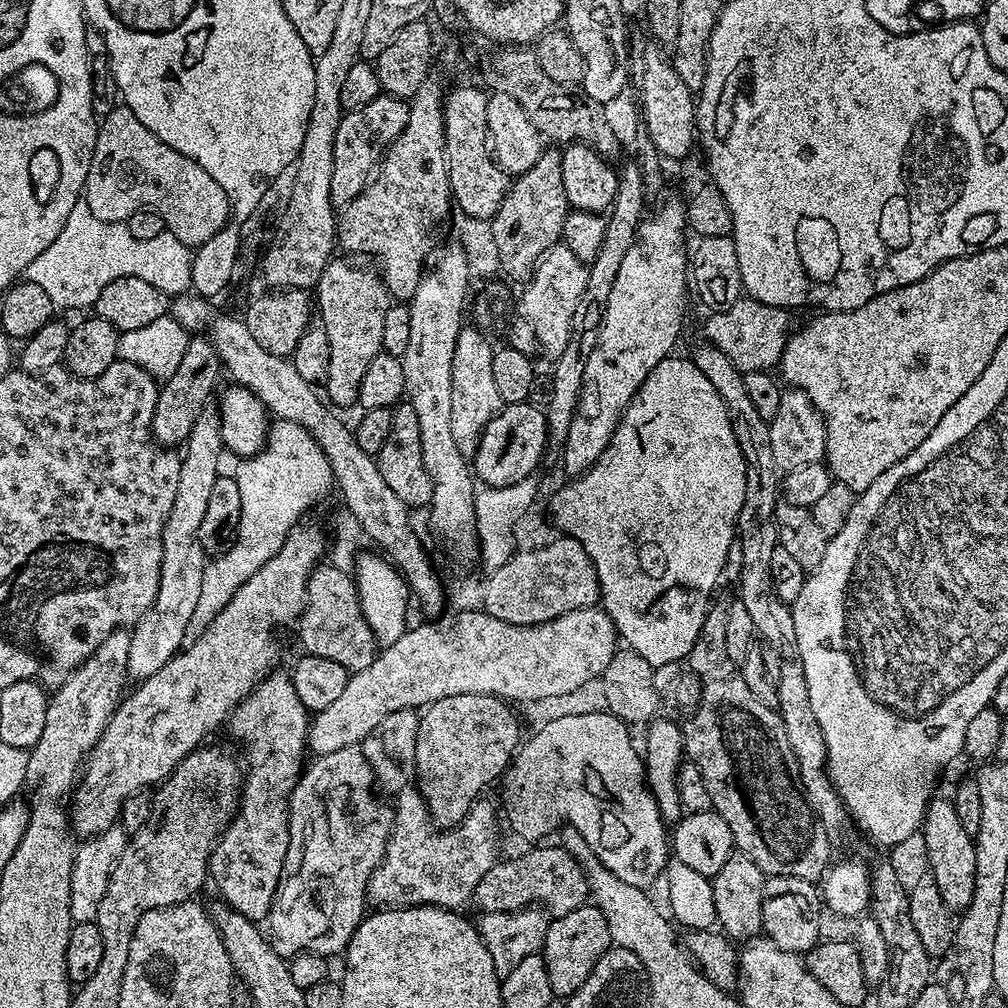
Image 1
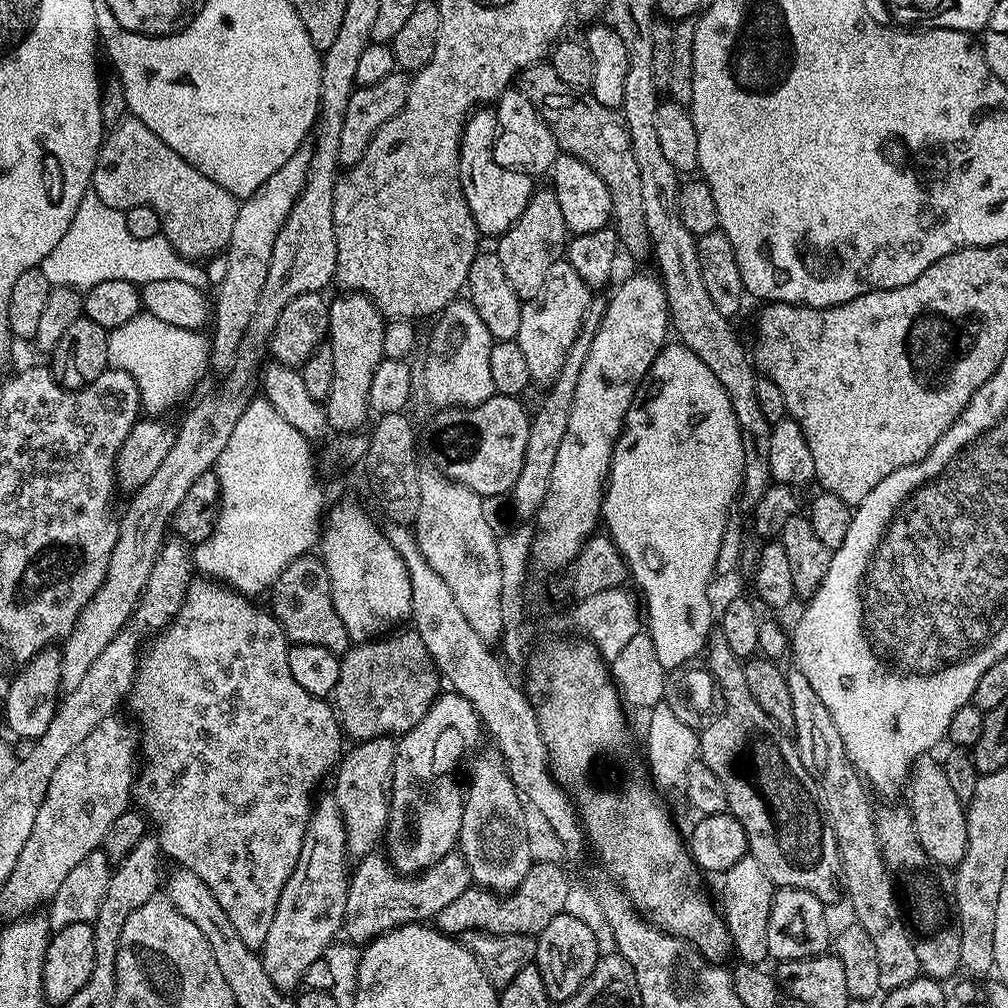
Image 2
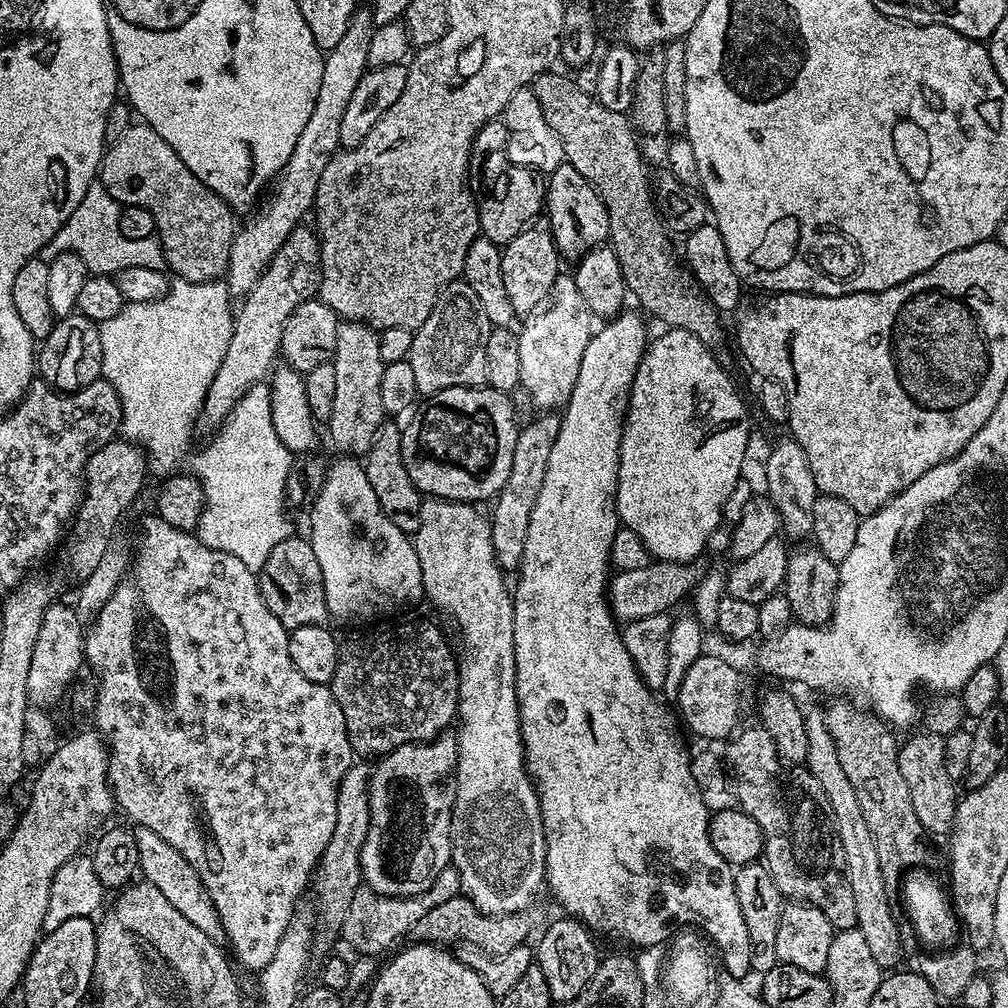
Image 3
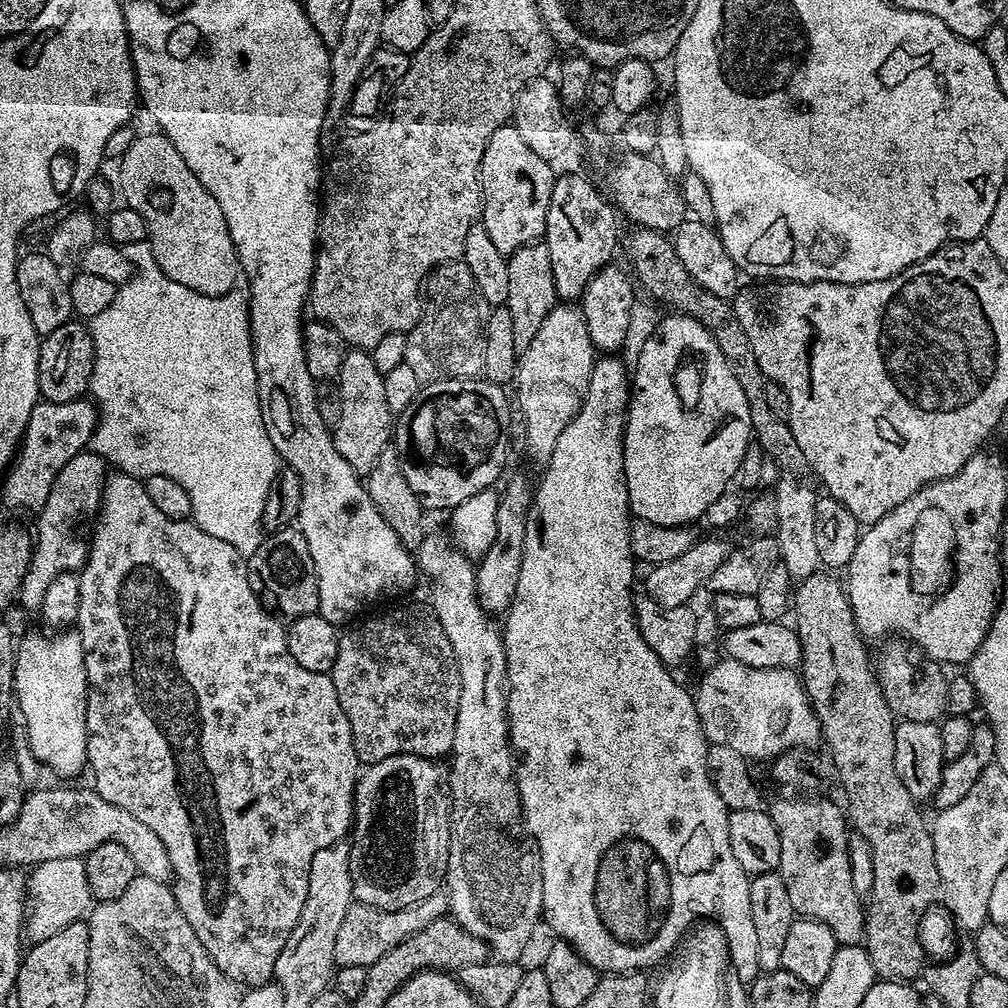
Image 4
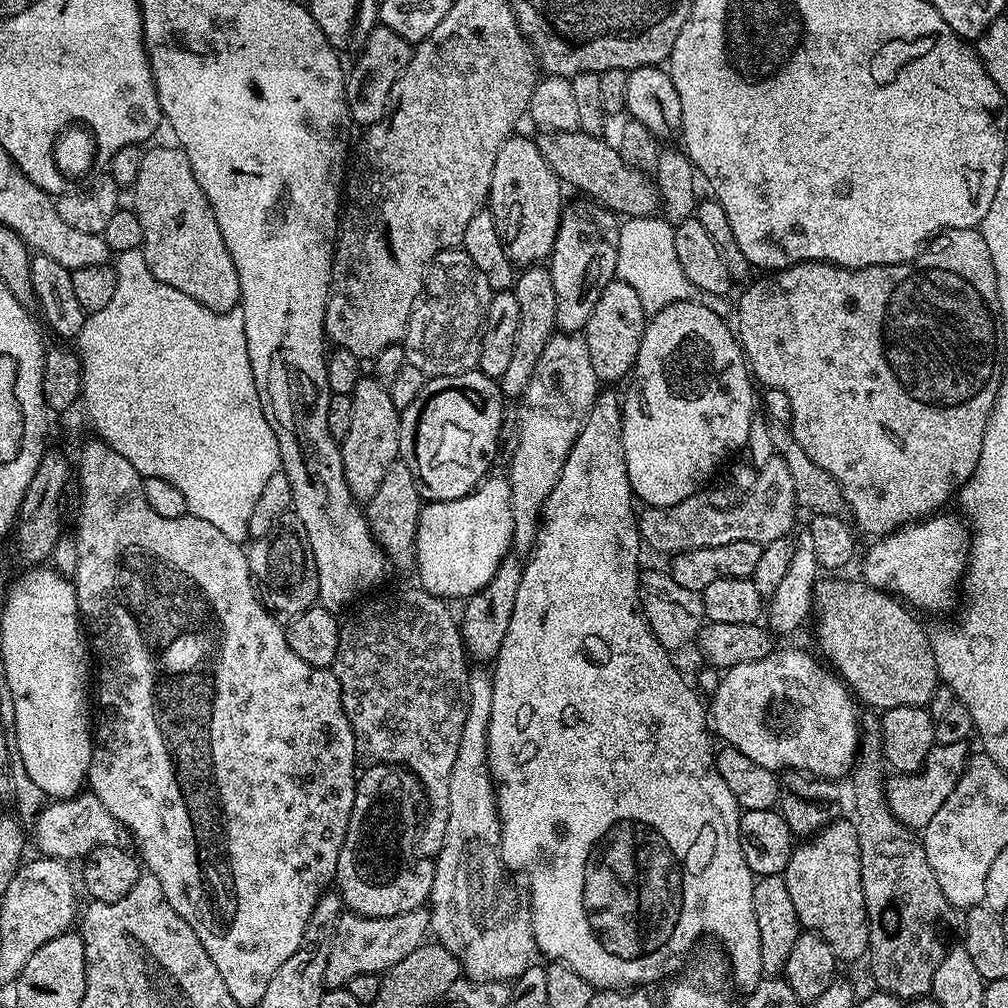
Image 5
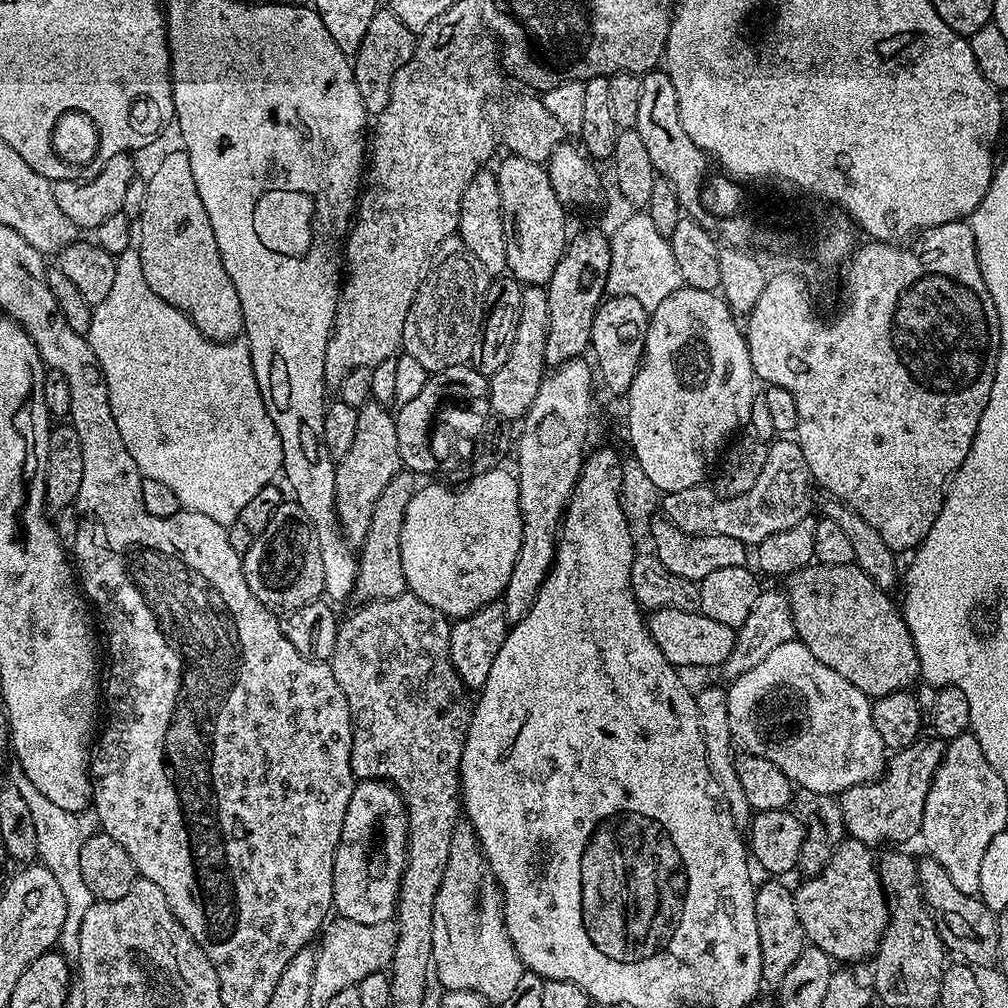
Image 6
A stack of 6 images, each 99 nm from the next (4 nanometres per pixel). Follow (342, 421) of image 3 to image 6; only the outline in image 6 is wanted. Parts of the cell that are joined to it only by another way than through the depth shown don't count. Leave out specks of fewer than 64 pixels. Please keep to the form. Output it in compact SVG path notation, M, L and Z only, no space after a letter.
M375 402L363 404L356 413L358 423L354 442L350 442L350 450L339 457L334 478L339 534L352 546L363 544L366 530L370 530L370 518L374 518L374 505L378 503L382 490L386 490L390 478L402 470L395 415L385 405Z

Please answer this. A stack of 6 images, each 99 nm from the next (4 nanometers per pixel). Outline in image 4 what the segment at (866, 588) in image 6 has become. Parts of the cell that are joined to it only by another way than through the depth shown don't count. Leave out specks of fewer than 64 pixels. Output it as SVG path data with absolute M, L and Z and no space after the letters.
M892 638L885 644L888 645L885 646L880 661L875 661L874 669L893 716L910 722L937 723L947 713L949 677L940 673L941 665L936 662L924 662L920 668L916 661L917 653L911 643Z

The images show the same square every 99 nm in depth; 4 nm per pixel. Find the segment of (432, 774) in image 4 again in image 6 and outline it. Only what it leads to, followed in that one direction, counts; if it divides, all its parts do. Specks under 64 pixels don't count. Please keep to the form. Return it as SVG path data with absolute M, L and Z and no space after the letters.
M362 780L350 794L342 834L334 854L334 894L332 906L341 920L366 922L366 926L389 923L396 914L396 899L400 897L400 883L404 865L408 862L408 811L398 789L384 780Z

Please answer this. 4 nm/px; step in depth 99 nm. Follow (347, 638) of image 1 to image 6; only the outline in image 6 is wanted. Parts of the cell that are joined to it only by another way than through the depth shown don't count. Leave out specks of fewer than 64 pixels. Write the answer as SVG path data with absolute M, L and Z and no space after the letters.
M285 502L274 510L266 530L254 538L254 546L242 553L246 586L262 606L277 614L287 614L324 596L322 554L316 529L295 502Z

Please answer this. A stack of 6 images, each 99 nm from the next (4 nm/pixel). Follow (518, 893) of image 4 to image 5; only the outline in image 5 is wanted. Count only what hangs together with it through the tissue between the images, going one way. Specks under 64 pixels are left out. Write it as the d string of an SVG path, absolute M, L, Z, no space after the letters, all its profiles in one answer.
M476 667L468 673L466 722L462 738L458 742L458 754L454 758L454 770L450 770L446 838L434 860L436 873L430 897L430 932L443 948L460 959L463 975L467 979L511 982L517 980L533 964L537 947L532 933L532 909L529 901L525 897L523 900L516 893L515 886L508 881L509 873L500 856L500 812L496 808L496 785L492 783L492 775L488 769L492 678L487 667Z

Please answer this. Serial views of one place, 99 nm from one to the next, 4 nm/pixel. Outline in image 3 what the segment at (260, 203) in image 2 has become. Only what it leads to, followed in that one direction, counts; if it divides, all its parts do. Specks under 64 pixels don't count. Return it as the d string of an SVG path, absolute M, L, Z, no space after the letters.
M357 10L352 15L352 21L342 42L338 42L338 46L331 48L325 55L322 86L318 86L318 98L314 102L314 110L310 113L310 119L306 121L302 134L298 134L298 142L294 142L294 154L290 154L286 166L275 181L276 193L268 201L265 199L255 209L257 212L236 229L236 237L230 246L230 262L226 273L228 293L233 298L247 296L248 291L258 283L262 274L268 269L268 264L282 246L282 242L286 242L288 235L303 221L300 219L307 212L309 215L313 211L318 178L322 178L326 162L330 162L332 155L341 151L340 129L342 117L346 115L346 105L350 103L354 90L358 90L358 82L370 67L368 55L373 31L371 11Z

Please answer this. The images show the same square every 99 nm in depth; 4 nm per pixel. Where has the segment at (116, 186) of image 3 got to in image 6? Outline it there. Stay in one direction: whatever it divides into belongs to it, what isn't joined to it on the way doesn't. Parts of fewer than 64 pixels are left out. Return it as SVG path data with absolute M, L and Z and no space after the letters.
M183 150L166 153L157 162L156 169L146 176L146 198L138 217L138 251L142 258L142 274L146 274L146 286L150 286L162 302L170 302L170 306L182 310L203 336L211 340L235 340L243 333L242 302L238 302L238 290L234 290L234 282L230 282L226 266L222 266L206 206L202 206L198 186L194 186L190 158Z

